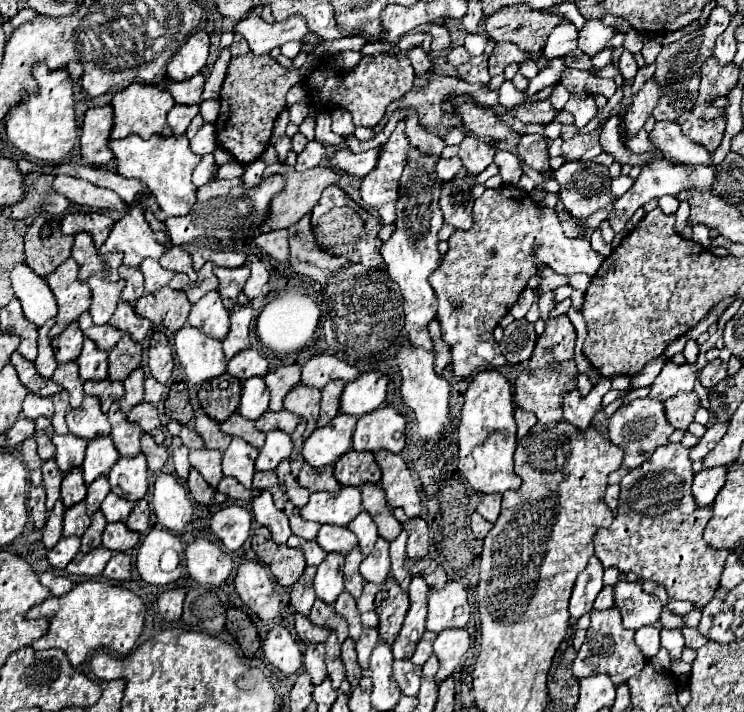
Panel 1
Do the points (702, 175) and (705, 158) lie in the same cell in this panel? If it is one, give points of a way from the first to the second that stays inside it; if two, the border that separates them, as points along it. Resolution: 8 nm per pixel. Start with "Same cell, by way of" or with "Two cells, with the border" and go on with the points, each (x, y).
Two cells, with the border (649, 134), (653, 147), (658, 148), (659, 153), (663, 154), (671, 161), (683, 165), (711, 165)

